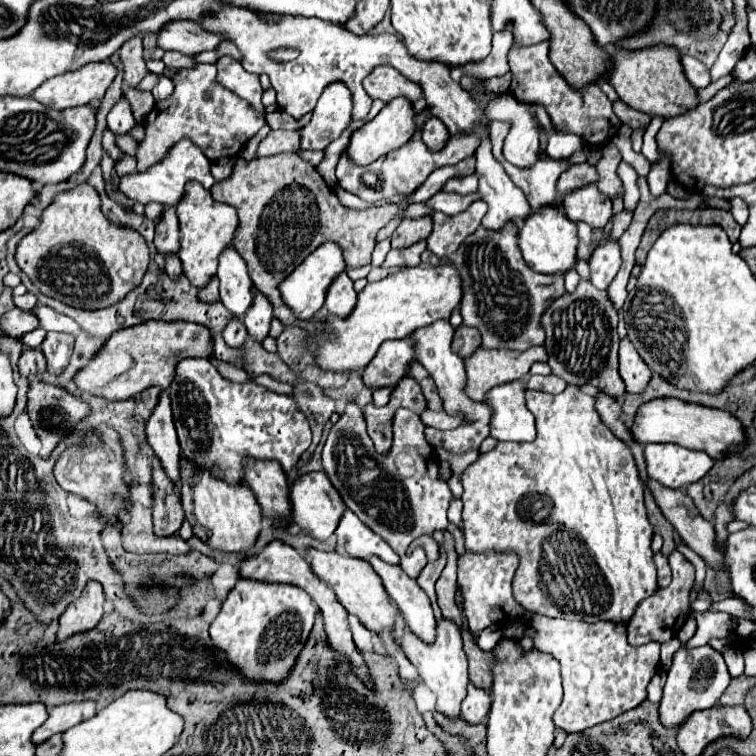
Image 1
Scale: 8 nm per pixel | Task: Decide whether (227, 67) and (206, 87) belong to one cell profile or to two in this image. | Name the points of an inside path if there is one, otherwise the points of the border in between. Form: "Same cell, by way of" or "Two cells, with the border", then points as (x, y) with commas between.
Two cells, with the border (216, 65), (217, 76), (215, 81), (217, 85), (227, 88), (230, 92), (234, 92), (236, 96), (242, 98), (247, 104)

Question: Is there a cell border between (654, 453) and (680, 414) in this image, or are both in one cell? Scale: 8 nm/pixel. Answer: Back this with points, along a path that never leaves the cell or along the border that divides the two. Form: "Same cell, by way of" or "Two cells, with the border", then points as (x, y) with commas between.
Two cells, with the border (643, 447), (646, 444), (653, 443), (674, 443), (690, 448), (690, 450), (706, 452), (710, 458), (716, 460)

